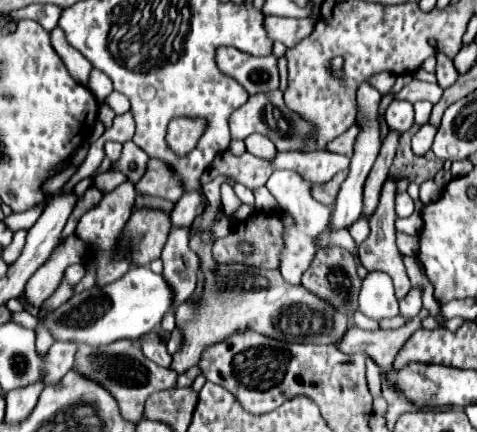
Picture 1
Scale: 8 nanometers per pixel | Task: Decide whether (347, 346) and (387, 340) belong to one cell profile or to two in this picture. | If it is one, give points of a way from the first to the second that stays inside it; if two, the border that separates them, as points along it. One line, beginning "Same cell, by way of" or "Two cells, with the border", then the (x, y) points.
Same cell, by way of (379, 338)

